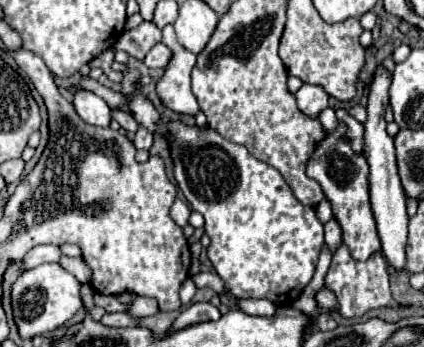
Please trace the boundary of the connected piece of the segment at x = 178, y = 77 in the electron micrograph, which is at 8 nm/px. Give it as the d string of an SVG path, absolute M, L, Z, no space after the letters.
M167 24L162 29L161 41L165 46L169 46L173 56L171 56L171 62L167 64L161 80L157 82L155 92L157 92L159 100L163 102L163 106L171 108L173 112L195 116L199 112L199 104L191 92L191 76L189 76L195 66L195 54L191 54L183 46L179 46L175 32L173 32L173 24Z

